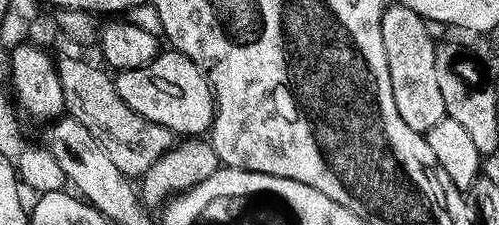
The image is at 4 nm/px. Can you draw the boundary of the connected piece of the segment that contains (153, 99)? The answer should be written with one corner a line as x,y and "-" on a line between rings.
166,49
142,68
118,71
113,76
116,93
140,117
164,125
178,137
202,137
209,132
214,120
214,94
206,74
188,57

